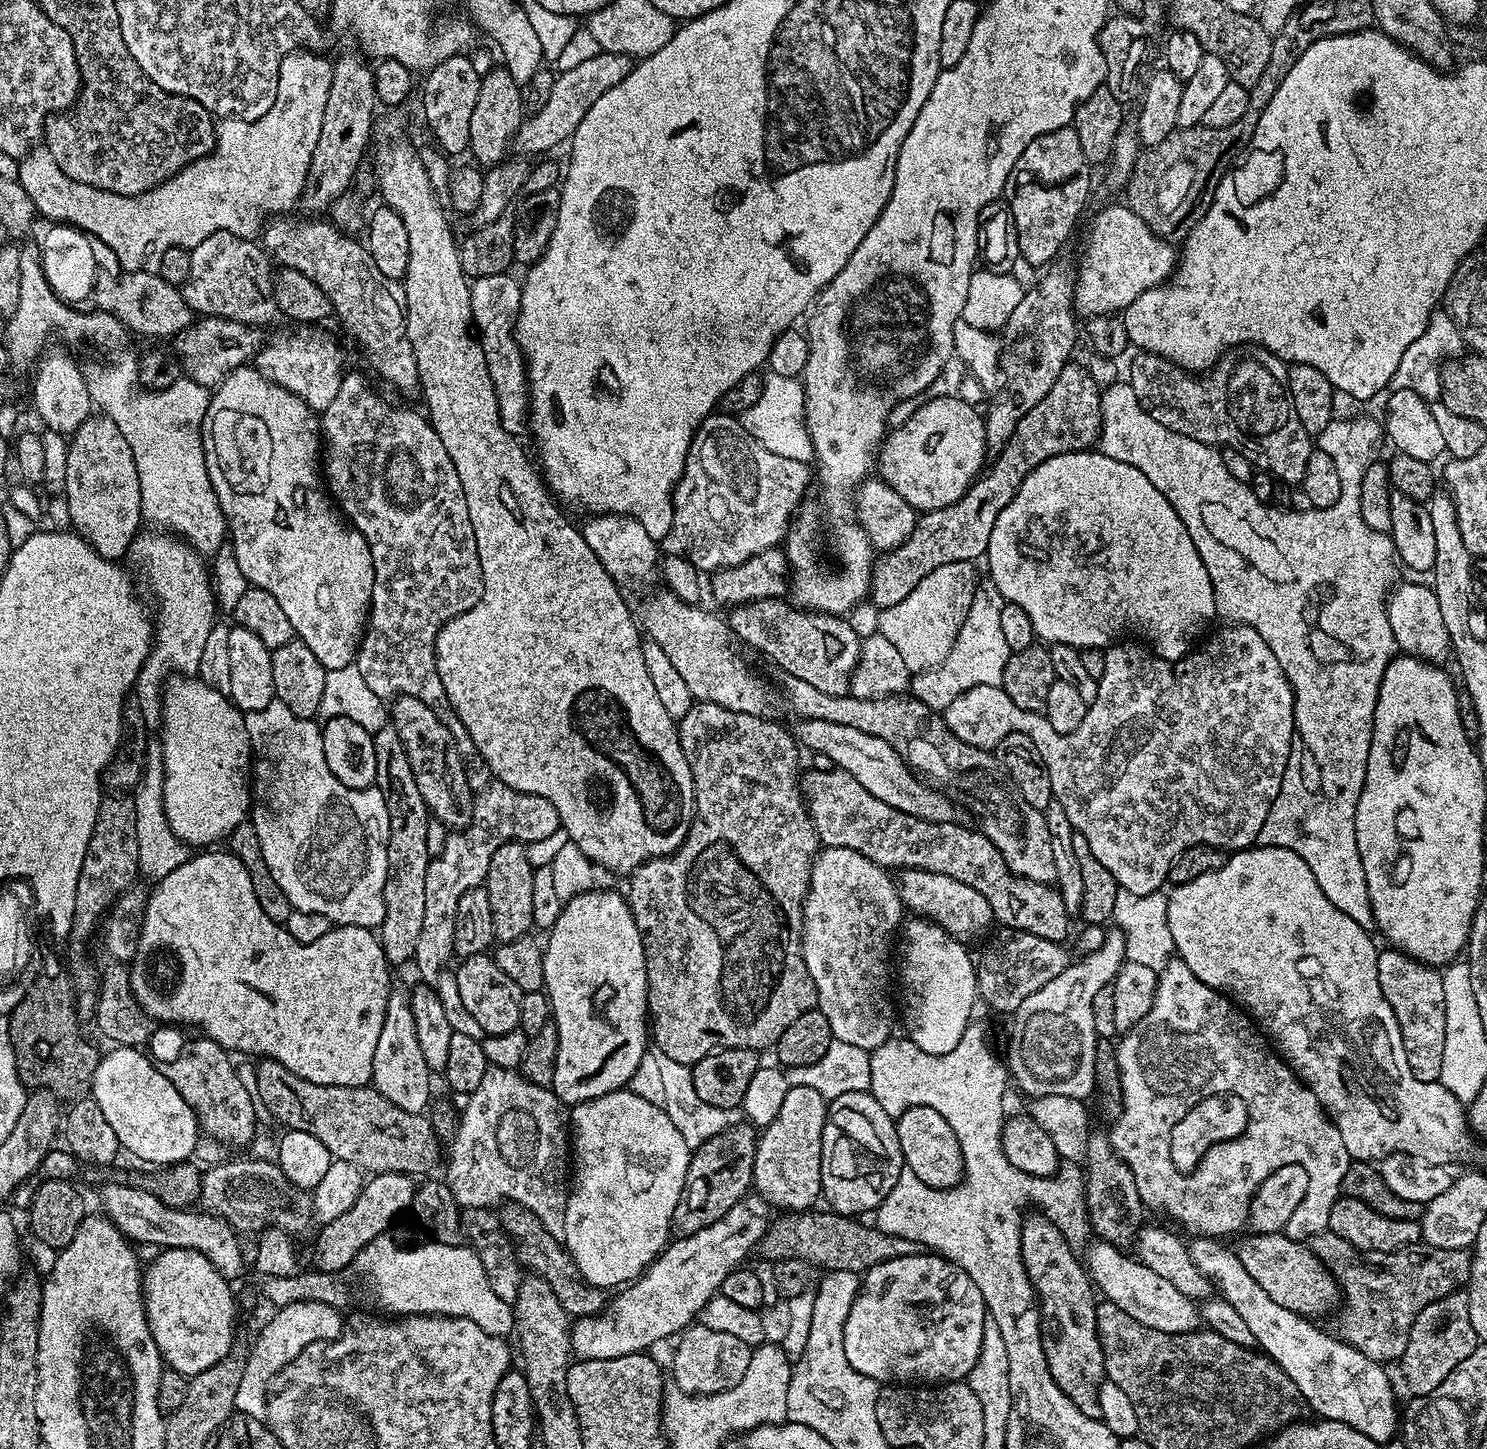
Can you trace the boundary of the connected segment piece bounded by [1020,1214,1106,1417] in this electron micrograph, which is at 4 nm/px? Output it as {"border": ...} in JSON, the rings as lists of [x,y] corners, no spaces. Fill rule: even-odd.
{"border":[[[1043,1214],[1025,1215],[1020,1225],[1020,1253],[1024,1259],[1024,1269],[1032,1280],[1040,1309],[1040,1333],[1044,1339],[1046,1362],[1052,1376],[1067,1392],[1068,1397],[1082,1410],[1082,1414],[1099,1417],[1100,1385],[1105,1379],[1104,1351],[1100,1345],[1098,1322],[1096,1321],[1097,1293],[1094,1291],[1092,1277],[1088,1275],[1085,1265],[1072,1253],[1073,1245],[1065,1240],[1053,1220]]]}

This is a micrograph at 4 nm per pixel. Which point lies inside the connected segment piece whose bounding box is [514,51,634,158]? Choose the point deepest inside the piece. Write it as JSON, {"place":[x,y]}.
{"place":[576,90]}

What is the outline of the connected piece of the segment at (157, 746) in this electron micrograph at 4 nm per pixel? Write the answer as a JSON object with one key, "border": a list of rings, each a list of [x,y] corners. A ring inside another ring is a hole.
{"border":[[[149,739],[145,748],[144,768],[141,778],[134,789],[136,806],[136,829],[138,830],[138,866],[139,875],[149,882],[166,878],[186,862],[190,855],[189,845],[177,838],[174,830],[170,830],[170,822],[164,809],[164,750],[161,741]]]}

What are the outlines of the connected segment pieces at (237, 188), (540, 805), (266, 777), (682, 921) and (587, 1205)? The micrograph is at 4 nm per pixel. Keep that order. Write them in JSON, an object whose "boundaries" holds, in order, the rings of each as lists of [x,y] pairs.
{"boundaries":[[[[297,50],[291,52],[286,58],[282,58],[282,66],[278,70],[278,94],[274,98],[274,106],[270,106],[270,110],[266,110],[266,114],[262,114],[262,118],[257,120],[233,120],[224,118],[219,121],[216,130],[216,147],[208,156],[195,160],[192,164],[187,164],[180,172],[176,172],[168,180],[164,180],[156,188],[152,188],[148,192],[143,192],[137,196],[123,196],[122,194],[114,194],[106,190],[98,190],[94,186],[86,186],[82,182],[76,182],[74,178],[70,178],[66,174],[62,174],[62,170],[58,166],[58,162],[54,162],[54,158],[50,154],[50,150],[43,146],[31,148],[27,154],[19,161],[20,173],[18,179],[22,190],[26,190],[26,194],[30,194],[30,198],[34,202],[37,213],[41,217],[49,216],[48,220],[67,224],[81,232],[87,232],[93,240],[101,240],[106,242],[106,246],[110,246],[110,250],[114,250],[114,254],[118,254],[118,259],[126,266],[126,270],[131,272],[155,272],[158,273],[163,254],[171,247],[182,247],[186,249],[194,249],[198,246],[198,242],[202,242],[206,238],[210,238],[210,234],[215,232],[232,232],[236,236],[245,238],[256,238],[261,235],[262,229],[269,218],[279,217],[287,208],[296,208],[300,199],[300,191],[304,188],[306,182],[306,174],[310,166],[310,158],[314,158],[314,146],[318,146],[318,138],[322,134],[322,118],[326,110],[326,98],[330,94],[332,86],[332,66],[333,61],[323,60],[322,57],[316,56],[312,50]]],[[[349,371],[340,384],[338,394],[334,394],[334,402],[330,402],[330,406],[326,406],[322,410],[322,472],[326,477],[327,491],[336,507],[340,509],[348,523],[359,530],[362,538],[366,538],[366,542],[370,546],[370,558],[374,562],[372,606],[368,614],[368,627],[364,630],[364,639],[361,640],[360,649],[356,652],[355,666],[362,673],[362,679],[366,681],[366,686],[370,686],[370,690],[374,690],[374,694],[385,698],[413,696],[422,702],[426,702],[426,706],[430,706],[430,710],[434,710],[434,714],[438,714],[442,726],[446,726],[446,730],[450,730],[450,738],[454,738],[454,746],[458,746],[458,754],[464,763],[464,769],[468,775],[468,785],[472,791],[474,807],[471,822],[467,828],[457,831],[455,834],[448,834],[444,840],[444,849],[441,850],[440,857],[437,860],[436,857],[429,859],[426,870],[426,911],[422,918],[422,935],[418,937],[418,950],[414,957],[414,965],[416,964],[417,970],[420,971],[421,978],[428,983],[428,986],[432,986],[440,979],[441,972],[449,967],[448,959],[453,959],[454,956],[454,914],[458,910],[458,898],[462,898],[462,894],[466,894],[466,890],[479,888],[483,885],[490,870],[490,858],[494,858],[494,850],[498,850],[498,846],[503,844],[523,842],[525,845],[530,845],[538,838],[547,838],[549,834],[554,834],[554,830],[561,828],[560,819],[558,818],[558,810],[554,810],[554,806],[550,806],[550,802],[546,802],[546,798],[536,796],[533,792],[514,790],[510,786],[506,786],[492,773],[490,766],[484,760],[484,756],[478,754],[478,750],[474,746],[474,738],[470,738],[470,734],[466,734],[466,726],[462,726],[458,714],[450,706],[450,702],[446,698],[446,690],[442,686],[442,678],[438,678],[436,635],[442,630],[442,626],[446,622],[450,622],[458,614],[473,608],[484,593],[482,566],[478,558],[478,546],[474,542],[474,526],[470,526],[470,510],[466,506],[466,494],[462,494],[462,482],[458,478],[458,470],[454,470],[454,462],[450,462],[450,454],[446,454],[446,446],[442,446],[442,438],[438,438],[438,434],[421,413],[419,416],[418,413],[411,412],[408,408],[395,408],[394,405],[387,404],[378,393],[368,389],[367,382],[358,373]]],[[[272,700],[263,710],[247,713],[244,721],[254,757],[250,769],[253,799],[250,822],[254,830],[258,830],[262,858],[266,858],[274,881],[297,912],[322,914],[336,926],[349,924],[379,929],[386,914],[384,887],[388,877],[390,838],[390,814],[382,790],[375,786],[342,786],[342,782],[334,778],[330,766],[326,766],[321,725],[315,719],[307,720],[294,714],[281,700]]],[[[703,702],[693,703],[692,708],[682,719],[678,721],[678,731],[680,741],[682,742],[682,754],[686,754],[686,762],[690,762],[690,774],[694,778],[694,790],[696,791],[696,813],[692,815],[692,825],[684,839],[684,845],[671,856],[659,856],[653,860],[646,861],[645,864],[639,864],[627,877],[628,892],[626,891],[626,899],[628,909],[632,912],[632,917],[636,919],[638,930],[642,934],[642,946],[644,947],[644,957],[646,958],[646,978],[648,979],[648,1007],[647,1015],[650,1017],[650,1036],[656,1039],[656,1048],[662,1054],[667,1054],[668,1057],[674,1058],[674,1062],[682,1062],[686,1065],[693,1065],[699,1062],[702,1058],[706,1058],[722,1048],[755,1048],[757,1050],[771,1049],[778,1042],[778,1038],[782,1038],[782,1030],[786,1030],[786,1026],[791,1026],[800,1015],[806,1014],[811,1008],[816,1007],[816,987],[814,986],[814,978],[810,978],[810,970],[806,970],[806,962],[804,955],[800,949],[800,934],[802,931],[802,917],[804,914],[804,896],[808,892],[808,883],[810,882],[810,874],[812,873],[812,861],[817,855],[821,843],[816,837],[816,827],[808,813],[808,806],[804,802],[803,795],[800,791],[800,780],[798,772],[796,776],[796,759],[799,758],[801,749],[798,747],[797,741],[794,739],[793,733],[788,732],[780,724],[775,724],[772,718],[768,716],[755,716],[754,714],[746,714],[745,712],[735,712],[726,706],[718,706],[717,704],[706,704]]],[[[630,1090],[602,1094],[602,1098],[575,1105],[571,1112],[574,1175],[566,1202],[562,1243],[588,1285],[593,1289],[616,1290],[637,1279],[669,1243],[674,1206],[678,1206],[678,1198],[684,1189],[692,1152],[686,1146],[686,1138],[678,1134],[678,1126],[670,1122],[663,1107],[646,1102],[644,1096]]]]}

